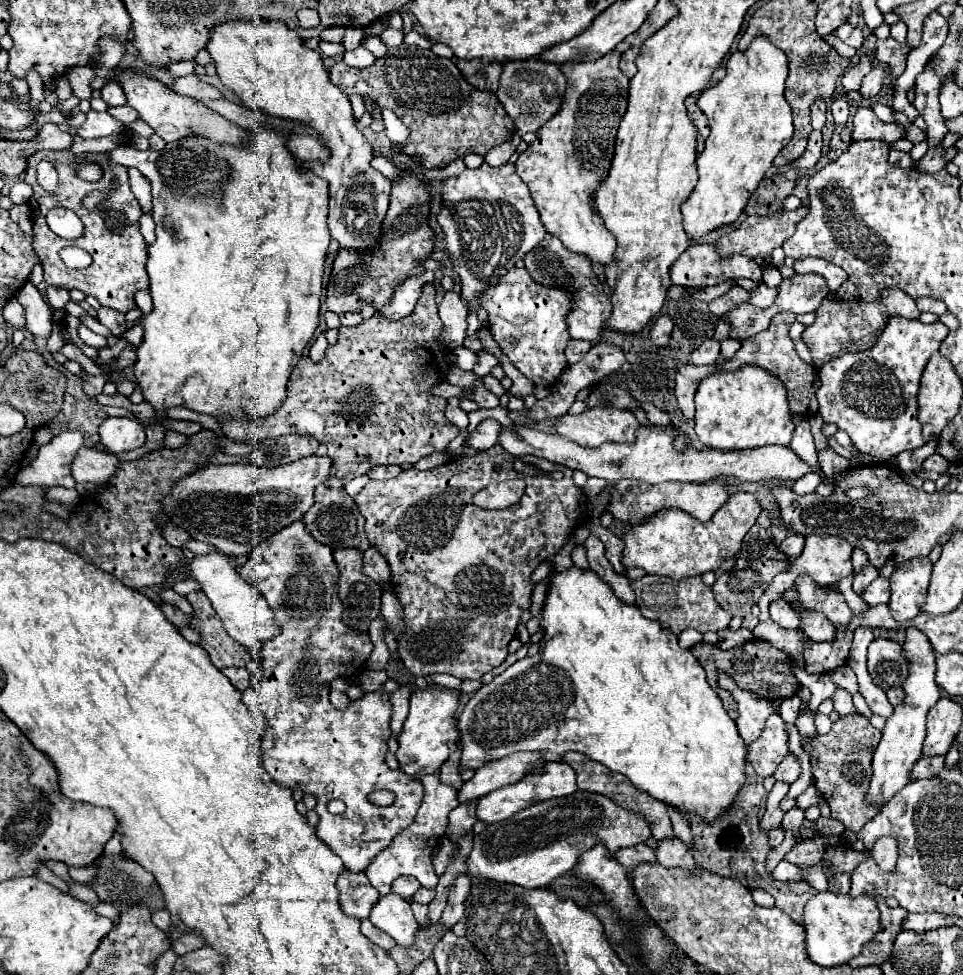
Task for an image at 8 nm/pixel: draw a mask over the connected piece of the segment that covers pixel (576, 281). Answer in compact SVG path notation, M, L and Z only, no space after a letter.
M549 236L549 240L543 240L537 244L537 248L533 248L527 256L525 256L525 268L529 272L529 276L543 284L543 286L559 286L565 288L571 296L571 310L567 314L567 326L571 332L571 338L579 338L579 340L589 340L591 344L597 342L599 334L603 332L603 324L607 322L609 314L611 314L611 302L609 296L605 294L601 282L597 280L597 274L593 272L591 260L587 260L585 256L567 250L555 236Z

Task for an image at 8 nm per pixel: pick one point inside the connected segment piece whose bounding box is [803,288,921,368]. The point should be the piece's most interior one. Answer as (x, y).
(841, 326)

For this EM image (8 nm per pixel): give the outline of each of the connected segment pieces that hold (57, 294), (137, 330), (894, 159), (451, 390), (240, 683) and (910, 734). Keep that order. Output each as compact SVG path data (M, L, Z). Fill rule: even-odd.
M47 286L47 302L53 310L63 310L65 304L69 302L69 292L65 288Z
M135 324L131 330L123 332L123 334L121 334L121 338L125 338L131 346L139 346L139 344L141 344L141 340L143 340L143 328L141 328L139 324Z
M892 150L890 152L888 162L893 166L899 166L902 168L912 168L916 164L916 162L911 159L909 152L907 153L899 150Z
M437 384L437 386L433 386L429 392L431 392L433 396L443 396L445 400L449 400L449 398L453 398L453 396L459 396L459 394L461 394L461 388L451 386L451 384Z
M225 668L223 674L231 680L231 684L233 684L239 692L243 692L243 690L247 690L247 688L251 686L251 684L249 684L249 672L247 672L247 668Z
M909 626L905 632L903 652L905 652L905 660L909 662L909 676L903 682L905 698L903 698L903 706L895 706L895 712L887 720L887 724L883 728L881 742L873 754L873 778L871 778L869 796L867 796L873 802L889 802L891 796L895 796L903 786L907 786L911 782L909 772L911 772L913 764L921 758L927 712L939 700L939 686L935 684L935 670L937 670L935 668L935 652L933 652L929 640L923 640L923 634L915 626Z

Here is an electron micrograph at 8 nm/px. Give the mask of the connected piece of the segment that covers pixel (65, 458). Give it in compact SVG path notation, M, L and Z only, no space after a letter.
M63 430L49 444L39 448L33 464L27 464L17 474L21 486L63 486L75 488L71 476L71 460L75 452L83 446L83 434L73 430Z

